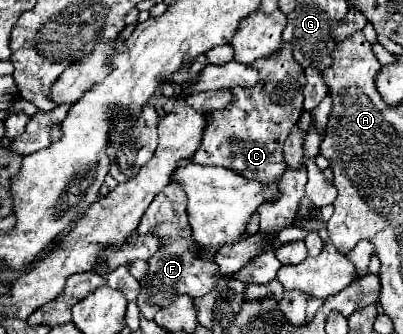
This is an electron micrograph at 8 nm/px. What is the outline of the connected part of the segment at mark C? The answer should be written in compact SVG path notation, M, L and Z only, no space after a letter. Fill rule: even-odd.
M283 44L281 52L257 60L253 66L261 72L259 84L253 88L231 88L235 100L225 110L215 110L211 114L193 162L223 166L247 180L273 184L287 168L283 160L283 142L303 112L305 74L293 60L291 44Z

